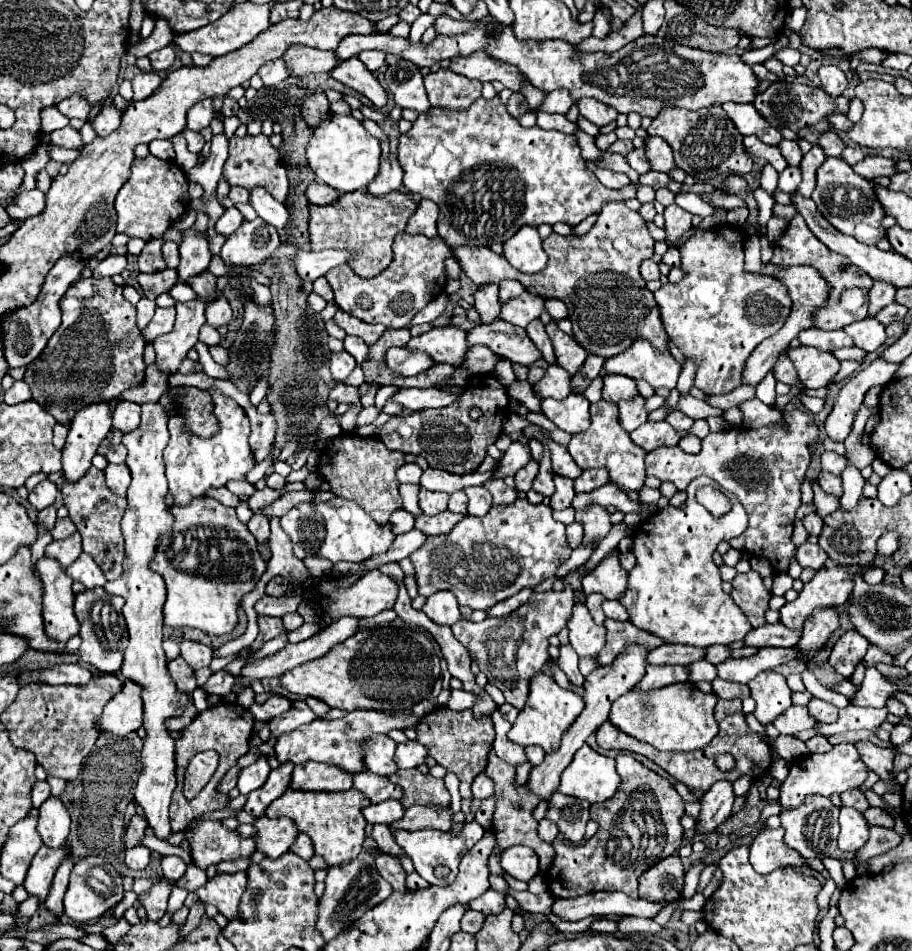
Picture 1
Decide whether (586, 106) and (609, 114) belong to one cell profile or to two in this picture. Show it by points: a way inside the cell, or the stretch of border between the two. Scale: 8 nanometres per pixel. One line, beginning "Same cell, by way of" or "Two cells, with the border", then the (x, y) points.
Same cell, by way of (597, 116)

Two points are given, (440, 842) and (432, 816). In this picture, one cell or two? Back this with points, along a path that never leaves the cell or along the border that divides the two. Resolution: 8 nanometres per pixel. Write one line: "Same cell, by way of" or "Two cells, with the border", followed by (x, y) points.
Two cells, with the border (393, 832), (398, 829), (405, 829), (406, 831), (414, 832), (429, 828), (449, 832)

